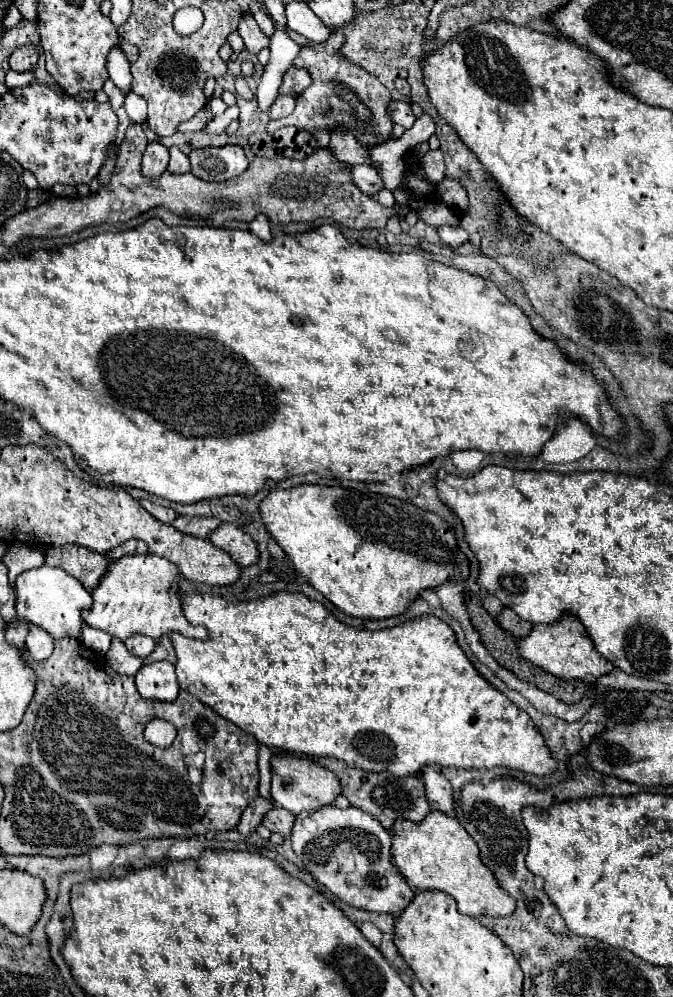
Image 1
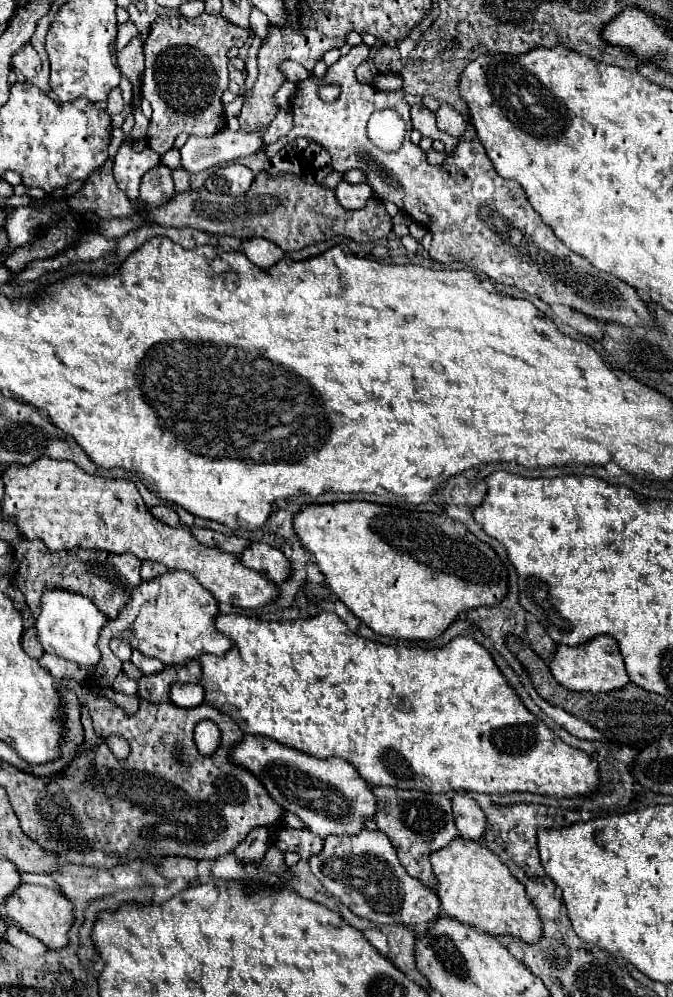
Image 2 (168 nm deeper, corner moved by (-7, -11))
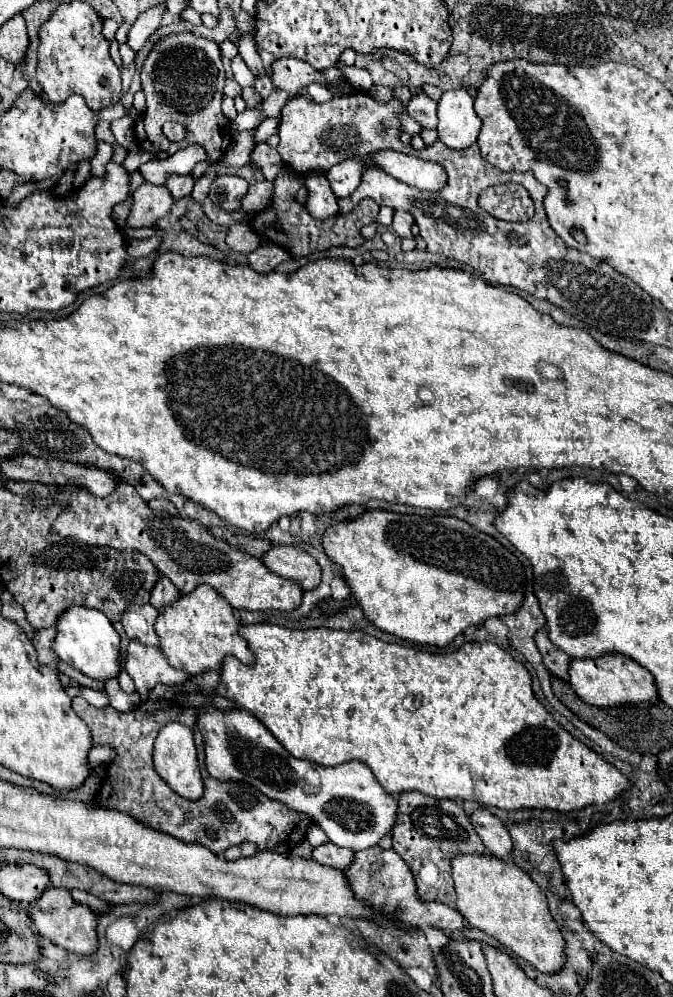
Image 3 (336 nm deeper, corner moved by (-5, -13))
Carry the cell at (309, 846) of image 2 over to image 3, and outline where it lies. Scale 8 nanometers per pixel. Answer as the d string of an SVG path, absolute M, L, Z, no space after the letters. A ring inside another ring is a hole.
M325 843L313 849L313 859L323 865L335 867L335 869L347 869L355 859L355 851L339 847L335 843Z

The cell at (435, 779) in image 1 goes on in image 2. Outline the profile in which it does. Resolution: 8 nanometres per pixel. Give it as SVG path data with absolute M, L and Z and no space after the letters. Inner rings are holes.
M457 791L451 797L451 807L453 807L455 827L459 829L461 837L481 841L485 831L485 815L479 809L479 805L473 799L469 799L467 793Z

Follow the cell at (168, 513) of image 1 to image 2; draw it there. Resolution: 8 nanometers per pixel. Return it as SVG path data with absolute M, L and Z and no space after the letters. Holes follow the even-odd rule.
M165 505L151 507L151 515L155 515L161 523L167 523L169 527L177 527L179 525L179 517L171 507L165 507Z

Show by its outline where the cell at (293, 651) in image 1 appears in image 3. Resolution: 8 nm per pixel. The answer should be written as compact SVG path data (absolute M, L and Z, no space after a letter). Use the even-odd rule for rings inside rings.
M261 623L261 625L243 625L241 635L249 643L249 649L255 653L255 663L251 667L243 665L241 661L233 657L225 657L223 669L221 669L221 683L217 687L217 695L223 695L227 699L235 701L237 709L247 709L253 713L273 735L275 739L295 757L305 757L313 763L319 763L323 767L335 767L345 761L361 761L365 763L383 789L391 795L399 795L405 791L419 791L427 797L435 799L467 799L475 801L485 807L499 807L507 811L517 809L551 809L551 811L577 811L587 805L603 805L607 801L617 799L623 791L631 789L631 781L621 775L611 763L601 759L595 751L591 751L587 745L577 741L567 729L563 729L551 713L537 701L533 689L531 689L531 675L525 669L523 663L515 661L507 651L497 647L491 641L479 641L479 643L465 643L459 651L449 655L439 653L427 653L417 651L413 647L405 647L399 643L385 643L377 637L371 637L363 631L333 631L333 629L287 629L281 625Z

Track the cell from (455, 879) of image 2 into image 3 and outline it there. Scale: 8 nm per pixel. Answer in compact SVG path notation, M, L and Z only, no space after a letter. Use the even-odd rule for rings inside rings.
M457 855L453 859L453 881L457 889L455 907L471 927L495 937L541 973L553 975L563 969L567 961L565 939L549 913L545 893L523 869L493 855Z

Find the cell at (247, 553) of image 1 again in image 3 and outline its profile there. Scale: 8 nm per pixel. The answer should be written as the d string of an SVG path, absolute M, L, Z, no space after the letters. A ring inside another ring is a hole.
M273 545L261 559L269 571L299 581L305 591L315 589L321 581L321 567L317 561L295 545Z

